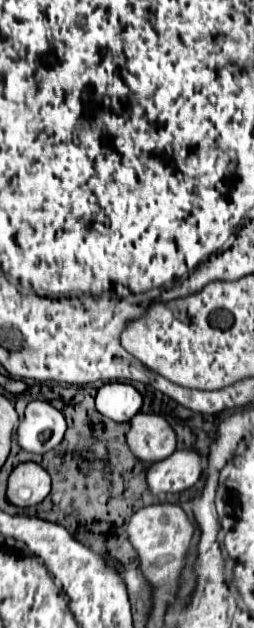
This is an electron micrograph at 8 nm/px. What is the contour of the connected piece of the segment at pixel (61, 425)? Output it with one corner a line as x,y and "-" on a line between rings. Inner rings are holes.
35,400
27,406
25,418
17,428
19,446
33,454
45,454
63,440
65,428
65,418
57,408
49,402

